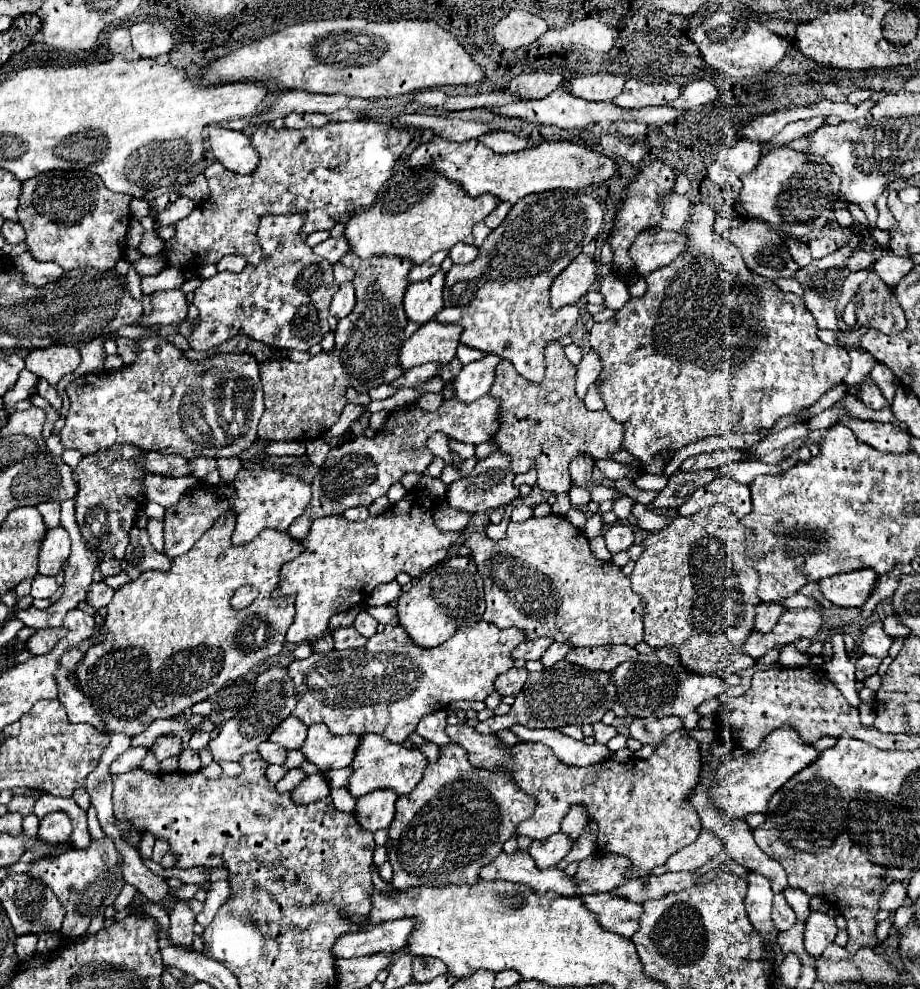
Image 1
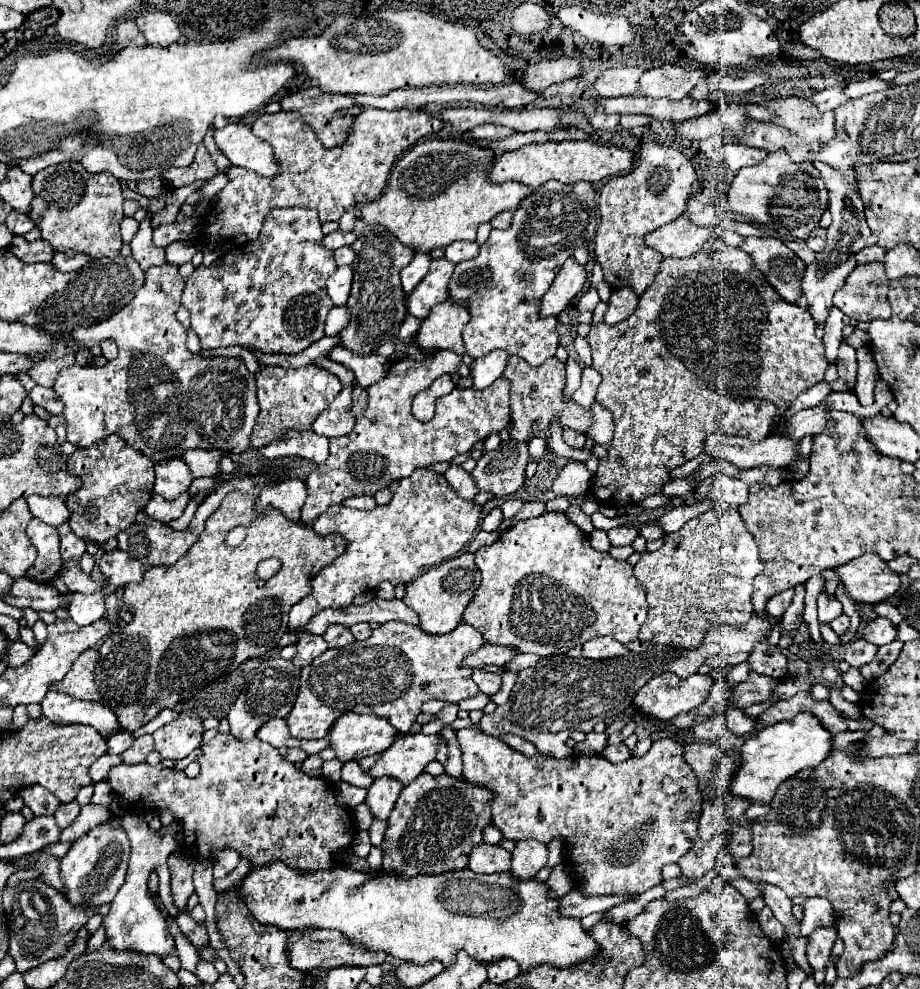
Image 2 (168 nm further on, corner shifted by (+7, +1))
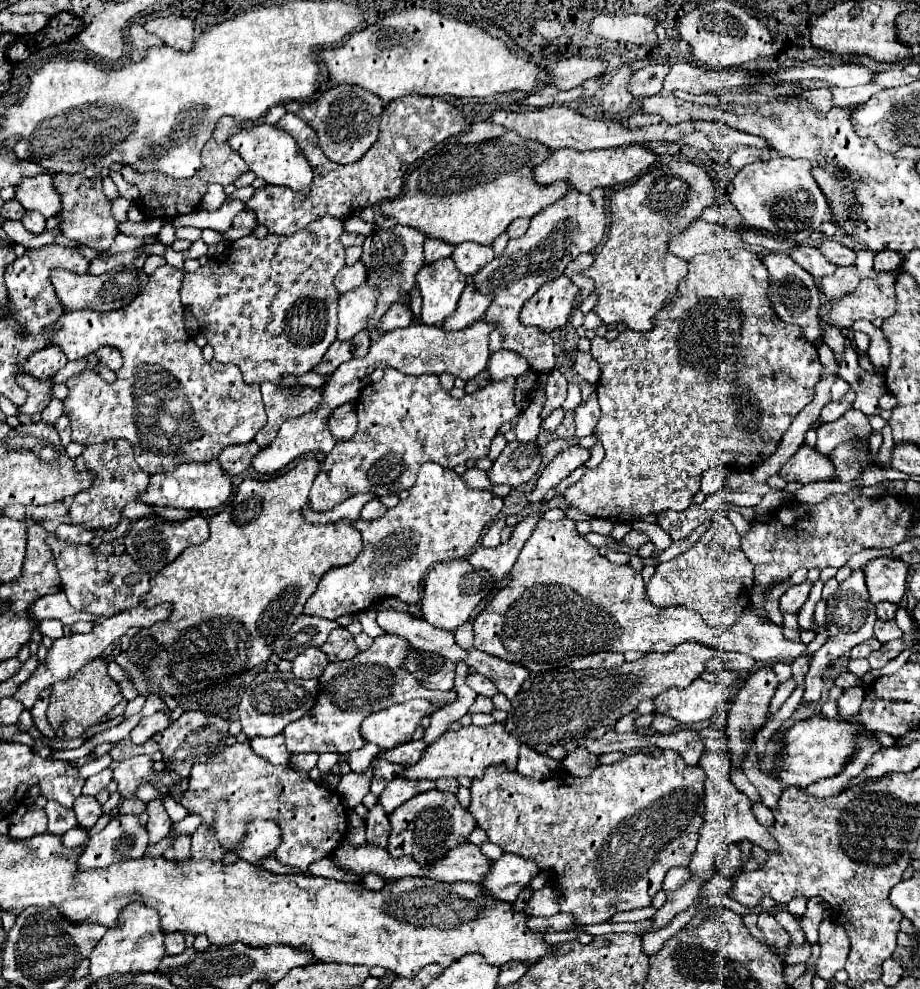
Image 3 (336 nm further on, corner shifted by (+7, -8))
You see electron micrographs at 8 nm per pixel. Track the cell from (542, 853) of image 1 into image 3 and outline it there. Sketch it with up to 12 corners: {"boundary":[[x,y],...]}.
{"boundary":[[504,853],[490,861],[484,895],[516,901],[536,877],[534,861]]}

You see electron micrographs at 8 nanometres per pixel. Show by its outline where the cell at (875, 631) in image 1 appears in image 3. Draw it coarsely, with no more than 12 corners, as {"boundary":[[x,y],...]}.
{"boundary":[[876,621],[874,635],[880,643],[900,639],[896,621]]}

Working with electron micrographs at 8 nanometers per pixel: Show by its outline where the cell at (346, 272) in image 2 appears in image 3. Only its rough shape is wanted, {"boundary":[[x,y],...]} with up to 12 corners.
{"boundary":[[362,261],[346,265],[334,279],[338,293],[356,289],[366,281]]}

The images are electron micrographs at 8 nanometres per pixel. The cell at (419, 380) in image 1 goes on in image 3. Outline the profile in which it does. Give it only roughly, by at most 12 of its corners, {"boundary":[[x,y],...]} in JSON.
{"boundary":[[384,369],[310,491],[330,511],[398,495],[420,465],[482,459],[512,423],[514,377],[462,399]]}

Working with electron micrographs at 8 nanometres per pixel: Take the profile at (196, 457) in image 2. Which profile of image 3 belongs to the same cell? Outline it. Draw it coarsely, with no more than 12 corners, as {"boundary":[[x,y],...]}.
{"boundary":[[256,441],[230,445],[218,455],[234,477],[246,471],[262,447]]}

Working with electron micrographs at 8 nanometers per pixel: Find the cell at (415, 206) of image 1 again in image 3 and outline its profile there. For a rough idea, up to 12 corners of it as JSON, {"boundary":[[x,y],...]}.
{"boundary":[[512,131],[442,147],[382,215],[492,245],[572,189],[536,185],[552,149]]}

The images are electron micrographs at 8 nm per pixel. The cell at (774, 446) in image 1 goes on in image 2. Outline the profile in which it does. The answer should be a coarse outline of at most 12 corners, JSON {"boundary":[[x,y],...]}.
{"boundary":[[826,404],[786,418],[784,436],[796,440],[826,428]]}

